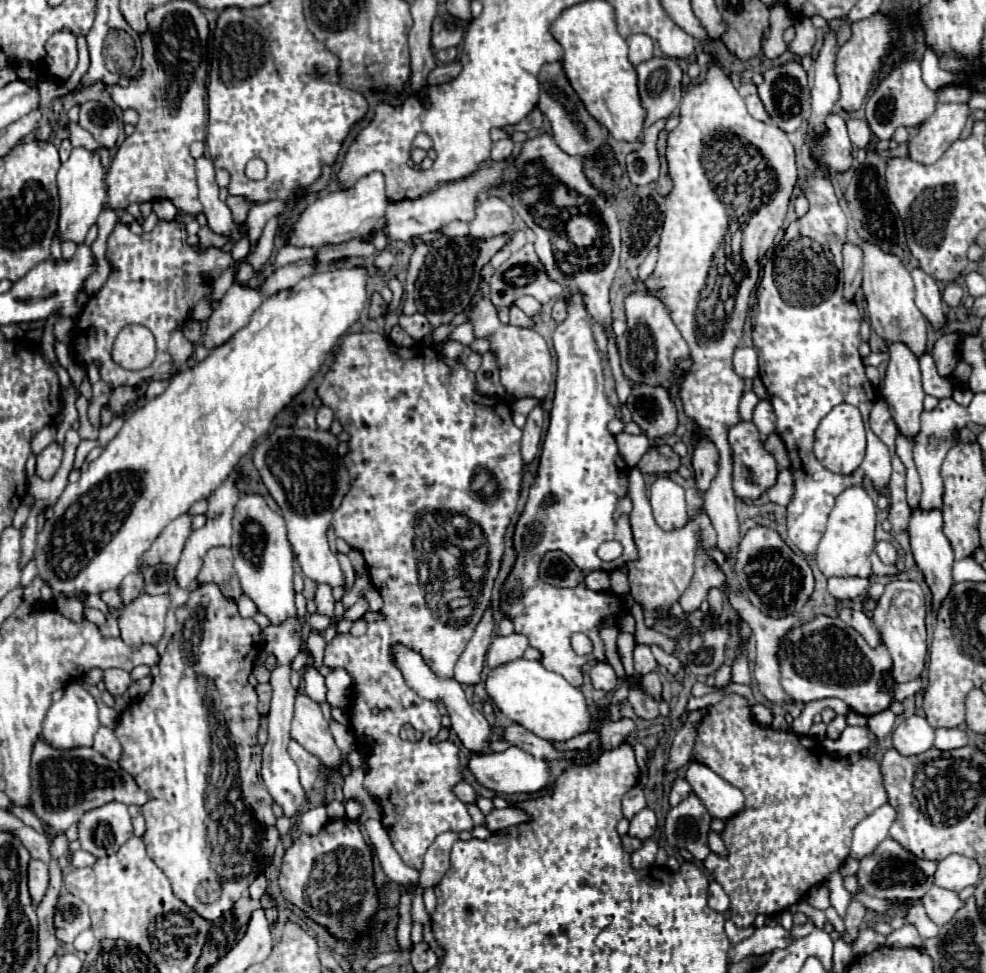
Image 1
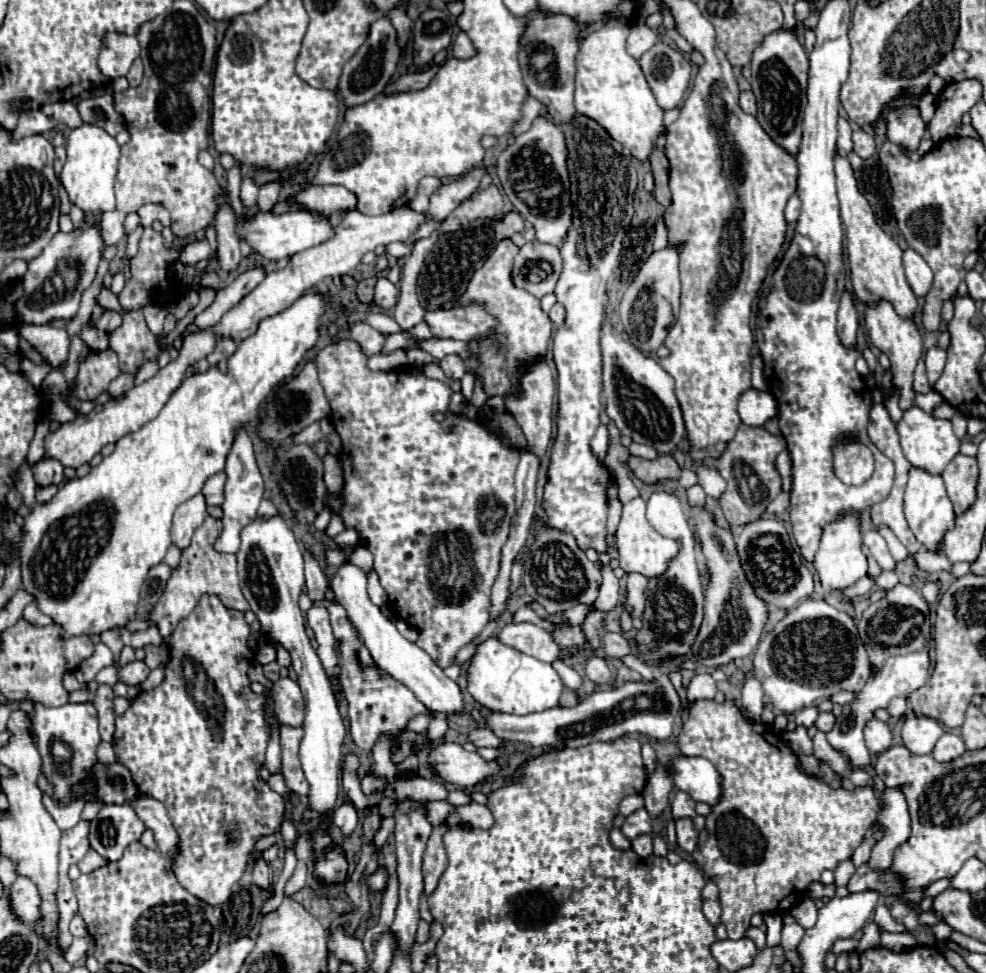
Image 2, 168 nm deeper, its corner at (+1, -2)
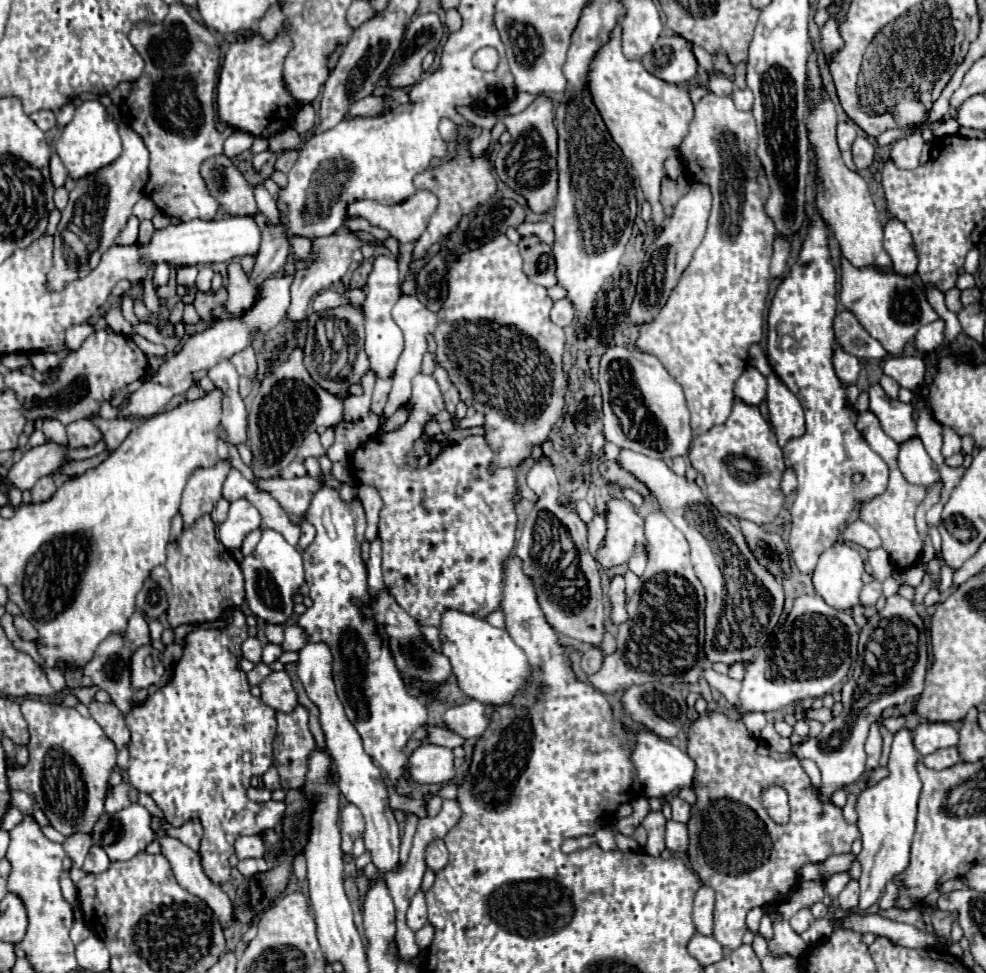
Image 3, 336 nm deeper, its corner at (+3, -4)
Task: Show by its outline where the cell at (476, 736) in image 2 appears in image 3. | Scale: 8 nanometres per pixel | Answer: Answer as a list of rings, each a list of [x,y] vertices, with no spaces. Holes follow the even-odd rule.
[[[428,726],[428,742],[446,746],[446,748],[456,748],[456,746],[464,746],[466,738],[460,738],[460,734],[452,734],[452,730],[446,730],[446,728]]]

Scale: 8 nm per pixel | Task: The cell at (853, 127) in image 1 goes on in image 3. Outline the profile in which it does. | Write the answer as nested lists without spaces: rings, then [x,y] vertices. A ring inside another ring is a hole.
[[[858,136],[854,140],[854,144],[852,144],[852,156],[854,156],[854,164],[856,164],[858,170],[868,168],[872,164],[872,160],[874,160],[874,154],[876,154],[874,146],[864,136]]]

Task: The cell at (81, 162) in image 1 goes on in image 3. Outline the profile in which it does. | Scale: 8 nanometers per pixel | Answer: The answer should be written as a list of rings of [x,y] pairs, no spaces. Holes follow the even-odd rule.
[[[98,100],[84,102],[82,106],[76,108],[72,122],[64,128],[60,140],[56,142],[56,152],[62,164],[66,166],[68,176],[74,182],[78,182],[82,176],[96,174],[96,170],[102,170],[104,166],[110,166],[112,162],[116,162],[116,158],[120,158],[122,144],[118,136],[118,126],[112,122],[110,114]]]

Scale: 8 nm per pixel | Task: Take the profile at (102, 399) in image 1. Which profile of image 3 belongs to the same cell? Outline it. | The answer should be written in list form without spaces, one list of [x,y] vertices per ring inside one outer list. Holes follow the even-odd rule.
[[[100,330],[88,336],[76,352],[64,358],[60,366],[60,374],[52,386],[46,386],[44,382],[36,382],[32,376],[22,374],[20,370],[6,374],[4,380],[6,380],[6,386],[18,394],[20,410],[28,420],[56,418],[64,426],[68,426],[76,420],[82,420],[98,412],[104,400],[110,400],[114,392],[142,378],[146,370],[148,370],[146,356],[128,336]]]

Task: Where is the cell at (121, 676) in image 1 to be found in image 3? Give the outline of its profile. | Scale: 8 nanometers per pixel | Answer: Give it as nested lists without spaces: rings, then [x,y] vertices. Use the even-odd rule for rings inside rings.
[[[140,646],[132,654],[130,678],[136,690],[154,686],[162,678],[162,674],[164,674],[164,664],[162,664],[160,652],[154,650],[152,646]]]

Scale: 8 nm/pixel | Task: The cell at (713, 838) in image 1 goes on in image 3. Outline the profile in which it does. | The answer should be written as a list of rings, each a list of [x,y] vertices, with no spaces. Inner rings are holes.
[[[674,796],[674,800],[672,800],[672,820],[676,820],[676,822],[690,820],[690,804],[678,796]]]

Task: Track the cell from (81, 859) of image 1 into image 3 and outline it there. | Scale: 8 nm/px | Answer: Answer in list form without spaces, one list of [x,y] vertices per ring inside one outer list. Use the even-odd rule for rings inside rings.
[[[92,846],[90,852],[88,852],[88,856],[86,856],[86,860],[84,860],[82,870],[84,870],[86,874],[100,874],[100,872],[104,872],[108,866],[110,866],[110,860],[108,860],[108,856],[104,854],[104,850],[100,850],[100,846]]]

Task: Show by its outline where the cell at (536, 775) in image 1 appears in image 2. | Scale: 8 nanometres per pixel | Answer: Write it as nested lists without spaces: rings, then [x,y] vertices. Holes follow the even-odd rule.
[[[450,742],[434,746],[428,762],[444,782],[458,786],[474,786],[498,770],[496,762],[488,762],[476,752],[468,752],[460,744]]]

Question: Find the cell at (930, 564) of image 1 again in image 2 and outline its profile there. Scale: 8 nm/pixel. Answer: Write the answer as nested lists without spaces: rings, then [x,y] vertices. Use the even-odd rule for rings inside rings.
[[[910,468],[906,496],[904,496],[904,512],[906,512],[906,520],[908,520],[914,536],[918,538],[918,542],[922,542],[926,548],[934,548],[936,542],[942,542],[944,534],[950,530],[950,524],[954,524],[952,502],[946,494],[942,476],[930,474],[922,468]]]

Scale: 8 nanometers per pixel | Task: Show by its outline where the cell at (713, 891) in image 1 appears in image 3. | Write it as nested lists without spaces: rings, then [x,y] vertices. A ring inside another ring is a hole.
[[[702,886],[696,892],[694,924],[700,934],[712,936],[714,932],[714,890],[710,886]]]

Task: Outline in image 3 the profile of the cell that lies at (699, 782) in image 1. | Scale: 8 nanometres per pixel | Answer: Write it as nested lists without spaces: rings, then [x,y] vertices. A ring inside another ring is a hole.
[[[642,730],[634,734],[636,744],[634,744],[634,754],[632,754],[632,762],[638,770],[638,778],[644,784],[644,796],[646,798],[662,798],[674,790],[682,790],[682,788],[694,788],[694,774],[696,774],[696,762],[692,762],[692,758],[682,752],[680,748],[676,748],[674,744],[670,744],[668,740],[658,738],[656,734],[652,734],[650,730]]]

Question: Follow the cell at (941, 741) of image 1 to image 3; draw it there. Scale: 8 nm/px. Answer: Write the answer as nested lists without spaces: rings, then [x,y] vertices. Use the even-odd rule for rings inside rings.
[[[950,746],[950,748],[942,748],[942,750],[936,750],[934,754],[928,754],[924,758],[924,764],[932,770],[944,770],[944,768],[950,768],[954,764],[960,762],[960,752]]]

